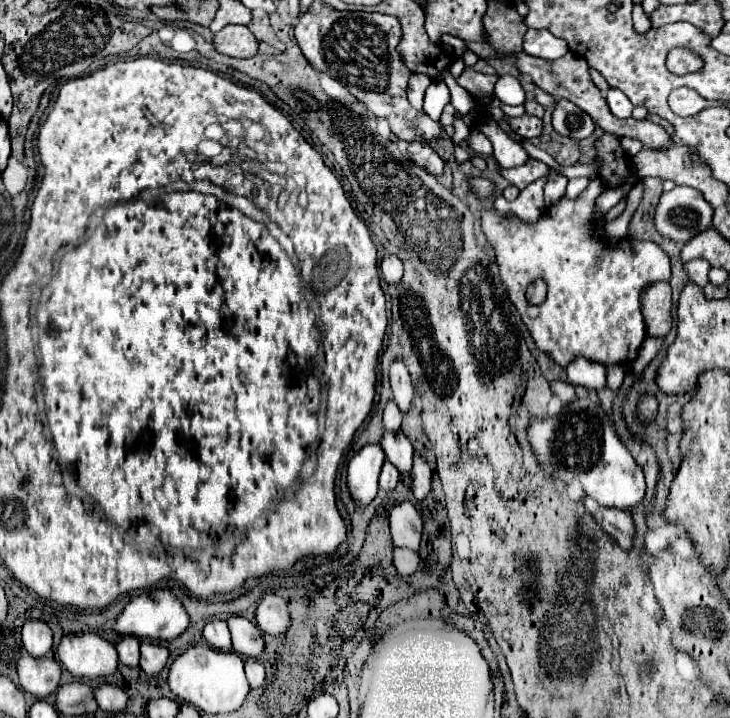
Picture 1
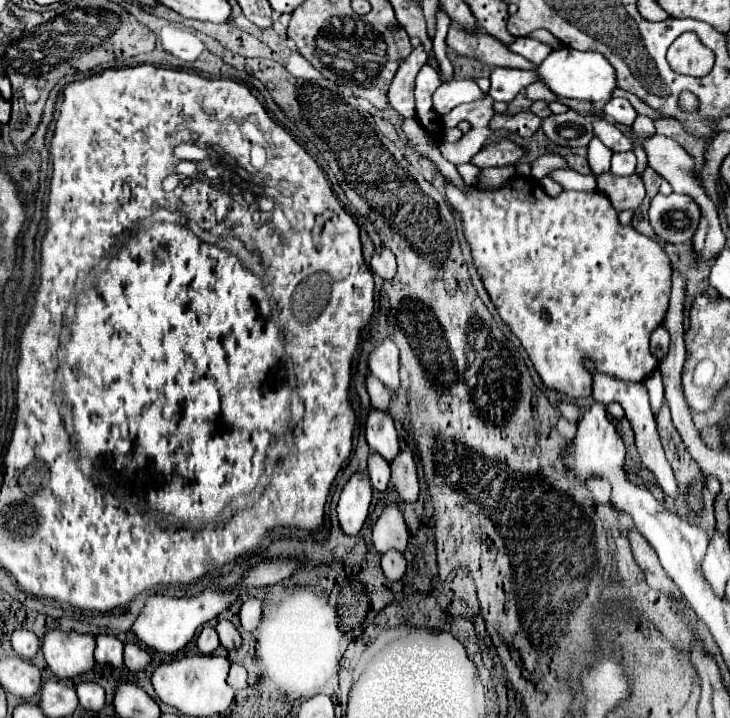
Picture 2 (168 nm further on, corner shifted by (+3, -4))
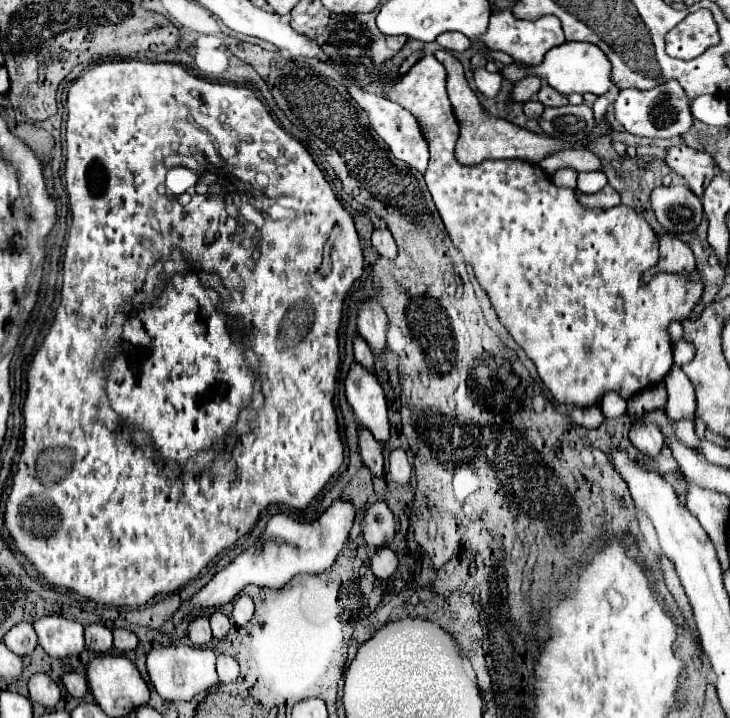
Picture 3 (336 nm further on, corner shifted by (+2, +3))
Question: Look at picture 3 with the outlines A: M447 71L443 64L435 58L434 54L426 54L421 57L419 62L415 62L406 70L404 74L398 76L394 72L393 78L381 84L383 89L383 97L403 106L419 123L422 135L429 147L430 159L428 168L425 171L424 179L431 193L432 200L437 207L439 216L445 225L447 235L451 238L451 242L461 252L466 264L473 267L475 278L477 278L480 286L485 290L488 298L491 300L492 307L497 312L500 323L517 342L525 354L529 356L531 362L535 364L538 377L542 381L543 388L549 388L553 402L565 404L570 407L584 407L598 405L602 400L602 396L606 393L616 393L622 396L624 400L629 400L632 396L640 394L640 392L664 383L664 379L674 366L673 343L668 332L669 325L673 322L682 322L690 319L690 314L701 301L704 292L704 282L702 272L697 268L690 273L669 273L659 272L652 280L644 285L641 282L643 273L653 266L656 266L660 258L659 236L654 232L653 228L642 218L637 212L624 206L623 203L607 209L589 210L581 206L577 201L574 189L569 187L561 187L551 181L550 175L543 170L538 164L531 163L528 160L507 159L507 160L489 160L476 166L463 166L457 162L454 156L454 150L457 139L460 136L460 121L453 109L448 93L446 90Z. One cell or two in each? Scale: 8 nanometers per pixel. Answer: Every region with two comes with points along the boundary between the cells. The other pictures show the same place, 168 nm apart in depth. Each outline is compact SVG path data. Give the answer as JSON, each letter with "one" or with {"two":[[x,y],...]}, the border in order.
{"A":"one"}

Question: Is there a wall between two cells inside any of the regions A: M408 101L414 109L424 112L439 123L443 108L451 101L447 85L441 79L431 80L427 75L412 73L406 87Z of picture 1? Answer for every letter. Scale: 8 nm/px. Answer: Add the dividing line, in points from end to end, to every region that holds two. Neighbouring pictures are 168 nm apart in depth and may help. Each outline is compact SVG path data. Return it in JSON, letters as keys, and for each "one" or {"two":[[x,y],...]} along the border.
{"A":{"two":[[432,80],[424,92],[424,111]]}}

